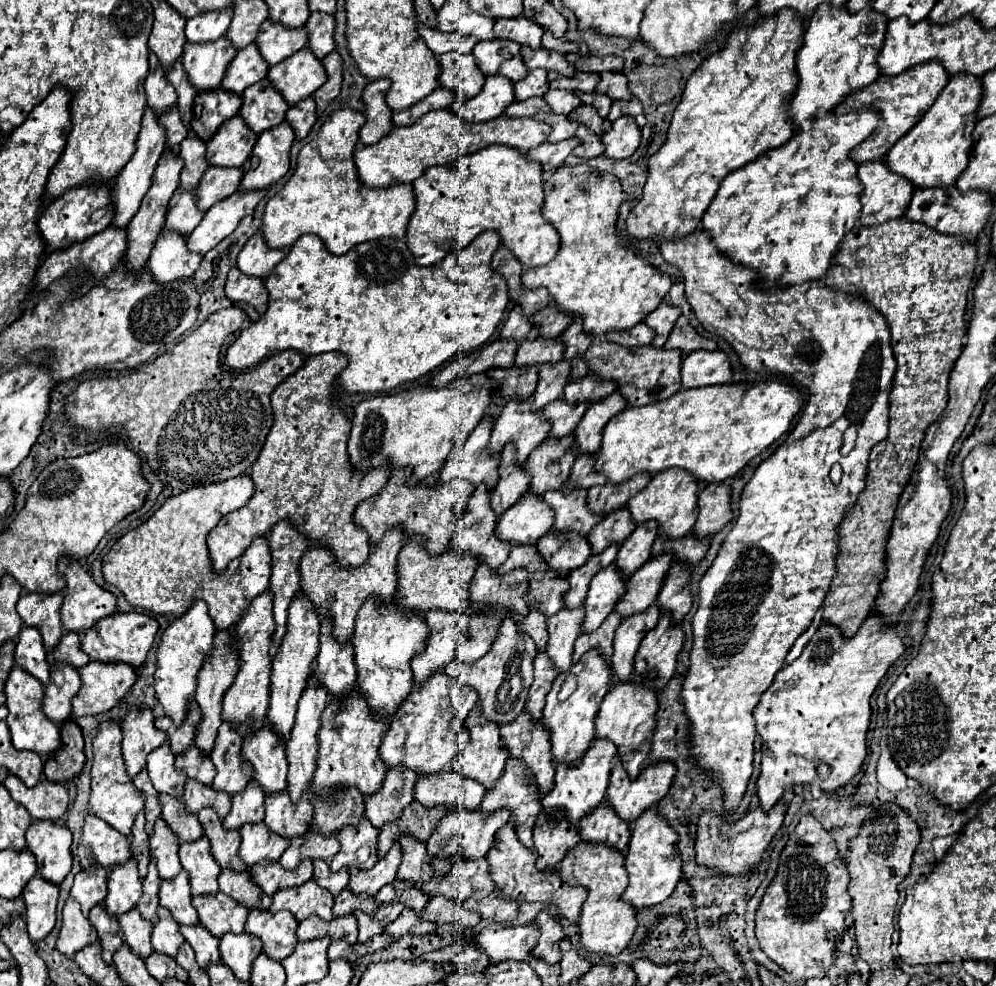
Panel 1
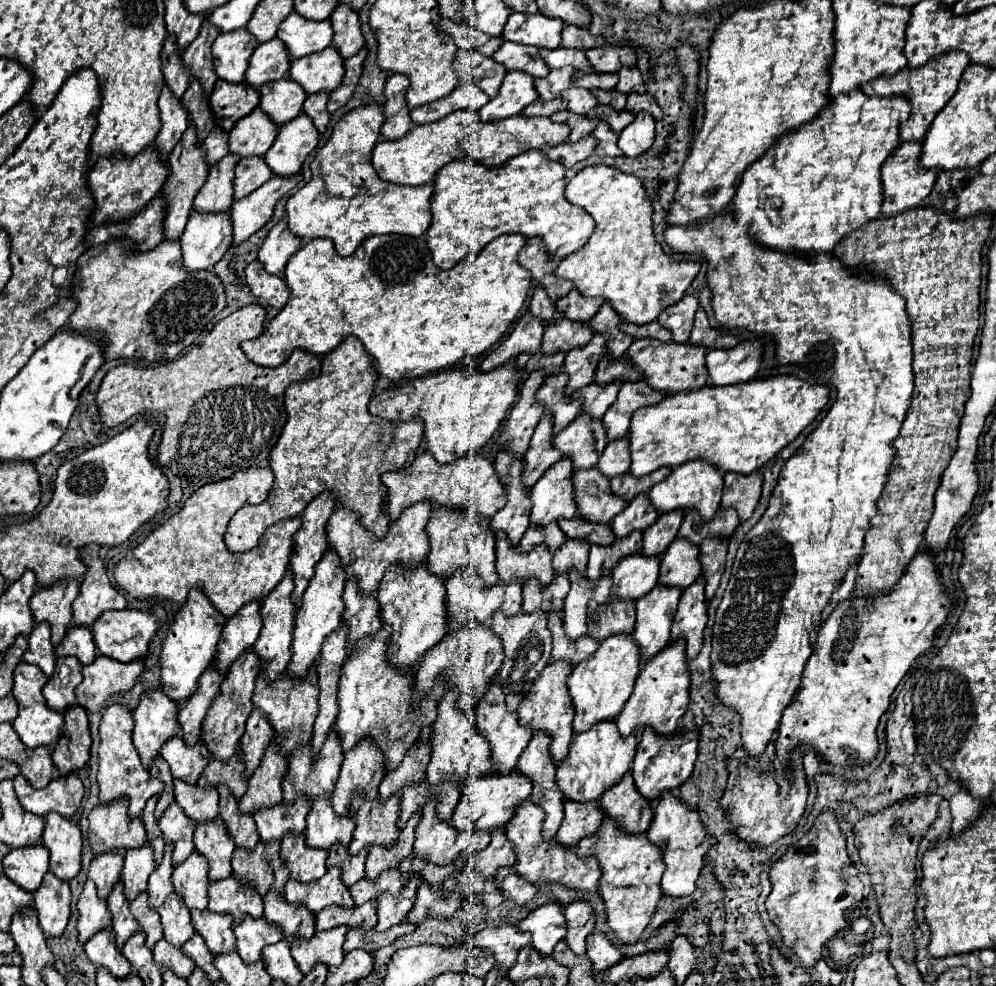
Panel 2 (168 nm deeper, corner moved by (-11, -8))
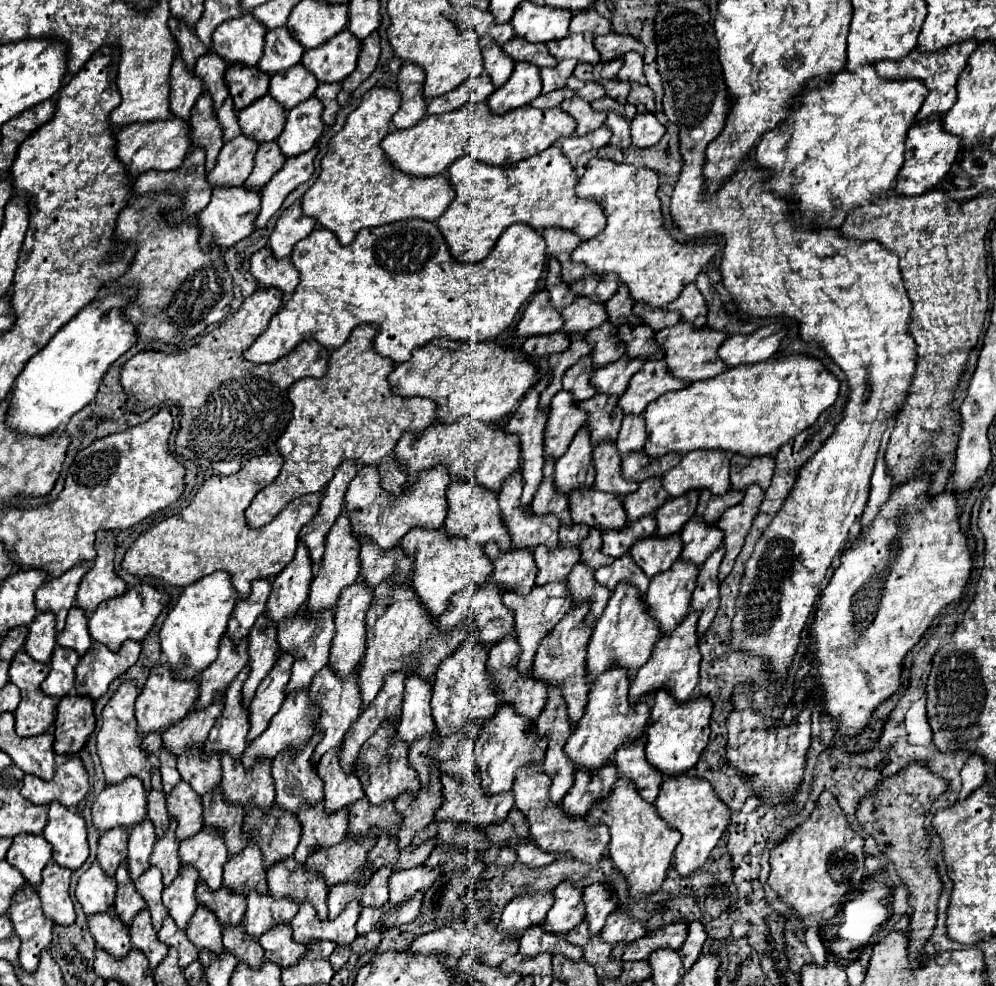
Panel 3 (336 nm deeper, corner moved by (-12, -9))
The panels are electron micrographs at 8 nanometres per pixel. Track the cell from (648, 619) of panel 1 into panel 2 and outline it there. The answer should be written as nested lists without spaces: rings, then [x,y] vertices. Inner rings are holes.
[[[657,585],[635,605],[637,623],[633,631],[633,641],[639,645],[641,663],[647,663],[653,655],[669,645],[671,623],[677,611],[679,597],[679,589]]]

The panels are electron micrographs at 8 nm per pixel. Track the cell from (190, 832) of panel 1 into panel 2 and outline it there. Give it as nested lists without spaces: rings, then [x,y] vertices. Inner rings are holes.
[[[175,779],[175,801],[193,823],[211,823],[219,815],[219,795],[215,787],[201,789]]]

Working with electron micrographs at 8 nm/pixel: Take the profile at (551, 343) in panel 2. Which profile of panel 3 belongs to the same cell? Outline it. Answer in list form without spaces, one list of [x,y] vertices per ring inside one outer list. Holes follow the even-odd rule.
[[[578,296],[570,306],[566,306],[562,310],[562,318],[564,318],[564,332],[574,332],[578,330],[578,334],[586,334],[588,330],[600,326],[602,322],[606,322],[608,312],[604,312],[604,304],[602,302],[594,302],[586,296]]]

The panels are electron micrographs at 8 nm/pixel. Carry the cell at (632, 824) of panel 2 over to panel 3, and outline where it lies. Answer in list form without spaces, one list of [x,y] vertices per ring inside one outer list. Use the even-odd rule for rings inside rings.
[[[640,736],[640,740],[636,740],[636,744],[628,744],[628,748],[620,748],[620,752],[616,752],[614,762],[618,766],[620,776],[628,776],[630,780],[636,782],[638,792],[644,796],[644,800],[654,802],[658,792],[660,792],[660,772],[656,772],[656,768],[652,768],[652,764],[648,764],[648,760],[644,760],[644,736]]]

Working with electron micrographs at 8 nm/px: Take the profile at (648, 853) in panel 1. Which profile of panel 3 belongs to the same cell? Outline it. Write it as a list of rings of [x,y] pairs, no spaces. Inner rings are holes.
[[[692,774],[672,776],[672,780],[664,780],[654,804],[658,808],[658,814],[682,834],[682,840],[674,850],[674,868],[682,876],[688,876],[690,872],[702,868],[708,854],[730,824],[730,808],[720,800],[708,780]]]

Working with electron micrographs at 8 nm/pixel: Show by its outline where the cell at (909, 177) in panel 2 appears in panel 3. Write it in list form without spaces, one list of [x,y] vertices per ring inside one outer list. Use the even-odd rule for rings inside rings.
[[[932,116],[932,120],[924,120],[924,124],[914,124],[908,130],[906,160],[896,178],[896,192],[906,196],[918,196],[934,188],[948,174],[948,168],[956,160],[958,150],[960,150],[960,136],[948,134],[942,128],[942,118],[936,120],[936,116]]]

